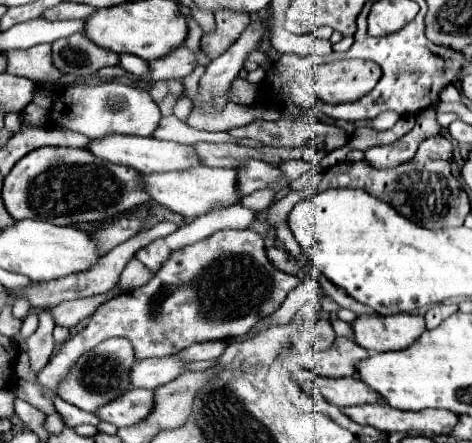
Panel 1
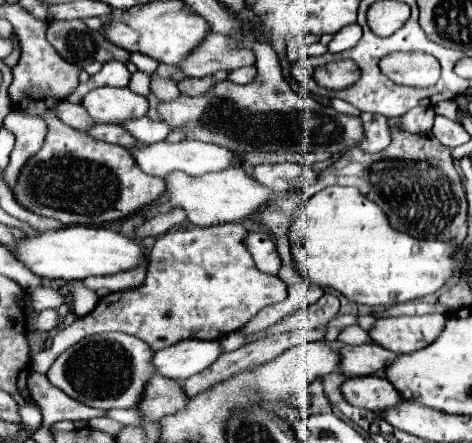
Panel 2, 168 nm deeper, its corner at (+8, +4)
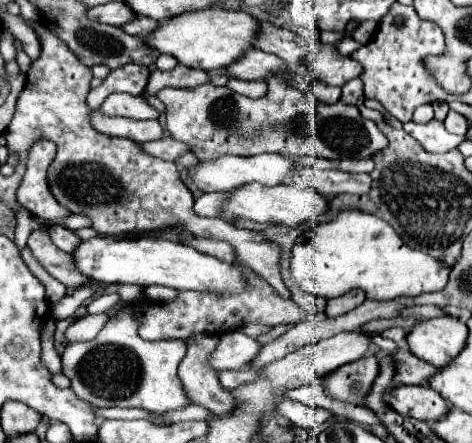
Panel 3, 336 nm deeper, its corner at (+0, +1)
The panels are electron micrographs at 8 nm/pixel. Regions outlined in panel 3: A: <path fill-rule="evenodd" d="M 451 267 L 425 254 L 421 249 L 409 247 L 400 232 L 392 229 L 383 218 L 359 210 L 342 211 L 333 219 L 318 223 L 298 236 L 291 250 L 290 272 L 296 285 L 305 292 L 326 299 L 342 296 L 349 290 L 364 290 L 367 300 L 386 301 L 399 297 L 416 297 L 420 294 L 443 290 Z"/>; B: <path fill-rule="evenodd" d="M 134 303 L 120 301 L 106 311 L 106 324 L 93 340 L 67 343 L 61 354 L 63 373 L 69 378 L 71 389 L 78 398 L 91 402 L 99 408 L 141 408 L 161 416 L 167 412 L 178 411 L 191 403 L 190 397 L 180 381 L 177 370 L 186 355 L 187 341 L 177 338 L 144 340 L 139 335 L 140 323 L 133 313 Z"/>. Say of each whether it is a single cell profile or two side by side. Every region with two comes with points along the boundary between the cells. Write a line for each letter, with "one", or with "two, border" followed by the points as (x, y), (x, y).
A: one
B: one

